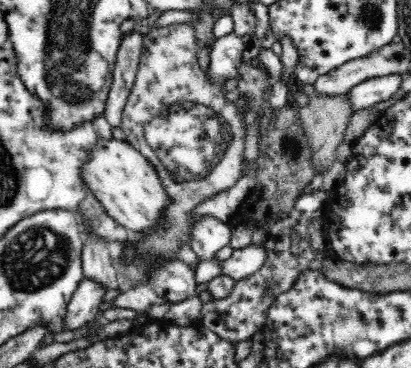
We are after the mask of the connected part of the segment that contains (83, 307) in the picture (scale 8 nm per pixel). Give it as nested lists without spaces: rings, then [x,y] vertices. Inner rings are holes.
[[[83,278],[66,306],[62,330],[77,330],[93,321],[107,290],[109,288],[104,288],[102,284],[90,278]]]

